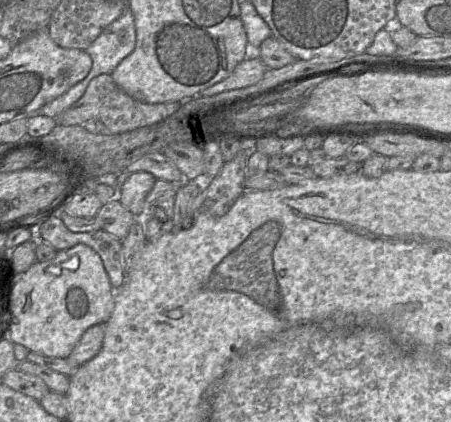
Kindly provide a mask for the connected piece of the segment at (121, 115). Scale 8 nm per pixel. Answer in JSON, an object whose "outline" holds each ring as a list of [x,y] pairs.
{"outline":[[[100,74],[90,81],[81,98],[53,119],[56,120],[56,125],[64,126],[81,125],[89,119],[98,119],[110,134],[120,134],[159,123],[174,114],[180,106],[181,102],[176,101],[157,104],[140,102],[121,89],[111,74]]]}

